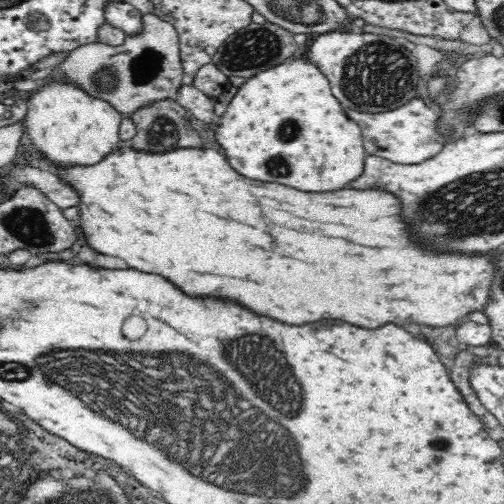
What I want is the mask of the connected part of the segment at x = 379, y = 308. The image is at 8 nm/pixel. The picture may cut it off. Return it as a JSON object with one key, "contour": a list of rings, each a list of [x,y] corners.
{"contour":[[[120,146],[102,162],[94,166],[56,166],[56,176],[64,178],[70,182],[70,186],[78,192],[80,204],[78,210],[80,214],[80,230],[88,242],[90,248],[98,250],[100,254],[116,256],[122,258],[130,268],[148,272],[148,274],[160,274],[166,280],[170,280],[176,288],[180,288],[188,296],[212,296],[212,298],[222,298],[222,300],[232,300],[248,310],[280,320],[284,324],[294,324],[302,326],[308,322],[318,322],[318,320],[344,320],[360,328],[380,328],[388,322],[392,324],[408,324],[418,322],[426,326],[450,326],[470,312],[484,312],[484,306],[490,302],[490,286],[492,278],[496,274],[494,268],[494,256],[496,252],[490,252],[488,256],[470,256],[470,254],[460,254],[460,252],[434,252],[434,250],[424,250],[420,244],[416,244],[410,234],[408,234],[408,224],[400,218],[400,200],[384,190],[336,190],[336,192],[318,192],[318,194],[306,194],[282,184],[270,184],[270,182],[250,182],[250,178],[242,178],[236,174],[228,158],[222,156],[220,152],[204,146],[200,148],[182,148],[182,150],[172,150],[164,154],[150,154],[150,152],[138,152],[130,146]]]}

